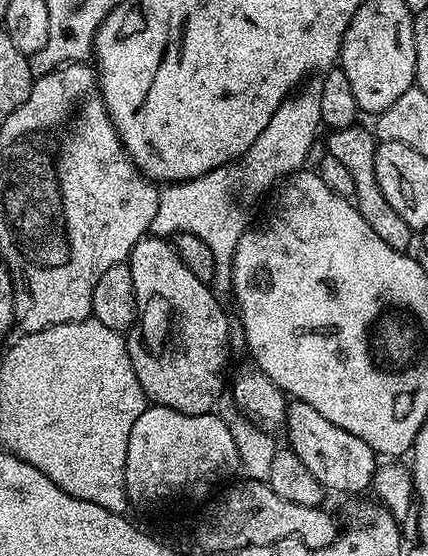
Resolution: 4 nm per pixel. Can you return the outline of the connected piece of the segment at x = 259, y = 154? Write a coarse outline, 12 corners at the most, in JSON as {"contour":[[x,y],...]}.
{"contour":[[322,76],[284,98],[235,163],[169,183],[160,225],[206,241],[213,291],[232,289],[248,228],[235,196],[301,169],[321,125]]}

